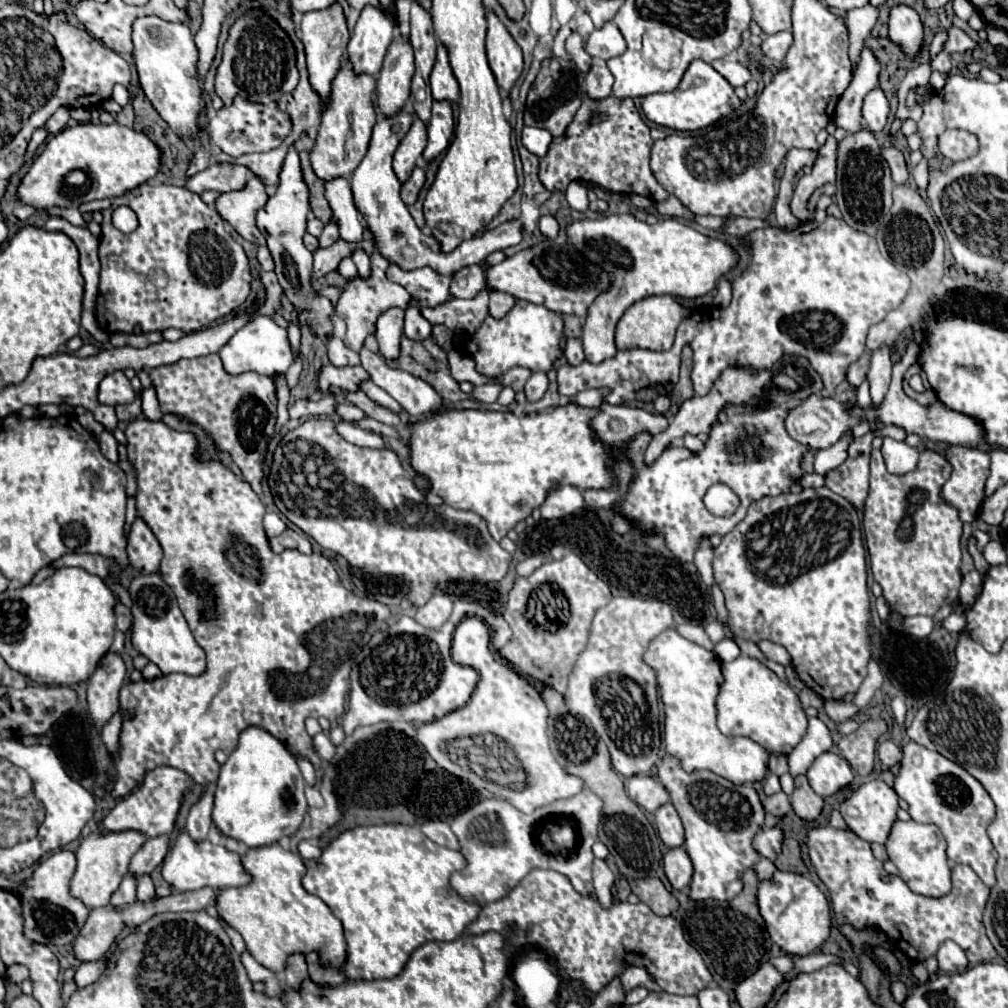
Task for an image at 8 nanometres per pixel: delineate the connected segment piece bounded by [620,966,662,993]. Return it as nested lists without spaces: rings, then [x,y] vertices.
[[[628,967],[628,969],[620,975],[620,980],[626,993],[638,986],[644,986],[649,991],[662,991],[658,984],[650,978],[647,971],[641,967]]]

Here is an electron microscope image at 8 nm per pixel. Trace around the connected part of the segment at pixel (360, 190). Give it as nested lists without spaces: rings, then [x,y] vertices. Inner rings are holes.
[[[400,109],[394,117],[384,117],[378,115],[378,121],[372,129],[372,139],[370,139],[370,147],[368,153],[364,155],[362,163],[356,167],[356,171],[352,173],[352,193],[354,193],[354,203],[360,209],[366,225],[370,227],[370,231],[374,233],[376,239],[376,251],[382,253],[388,261],[400,265],[402,269],[418,269],[418,267],[432,267],[436,273],[442,275],[452,275],[456,271],[460,271],[462,267],[470,267],[470,265],[482,265],[484,259],[494,253],[494,251],[502,251],[506,247],[518,245],[522,239],[522,225],[520,221],[508,221],[502,223],[496,229],[484,231],[478,237],[472,237],[468,241],[464,241],[462,245],[458,245],[454,251],[444,253],[440,243],[430,237],[424,235],[412,215],[408,213],[406,205],[400,199],[400,181],[392,169],[392,155],[398,147],[398,143],[402,141],[402,137],[408,133],[410,125],[412,125],[412,115],[406,109]],[[400,123],[400,131],[394,133],[392,127]]]

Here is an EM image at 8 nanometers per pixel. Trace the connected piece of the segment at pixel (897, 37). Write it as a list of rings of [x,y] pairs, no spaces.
[[[896,5],[890,11],[888,35],[906,57],[916,57],[924,43],[924,27],[918,13],[908,5]]]

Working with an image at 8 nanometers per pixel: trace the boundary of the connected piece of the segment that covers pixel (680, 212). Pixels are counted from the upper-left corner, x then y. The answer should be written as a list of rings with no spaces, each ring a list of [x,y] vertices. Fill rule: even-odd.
[[[670,197],[668,201],[656,203],[658,213],[668,215],[668,217],[684,217],[684,219],[692,219],[692,213],[688,211],[688,207],[684,207],[676,197]]]

